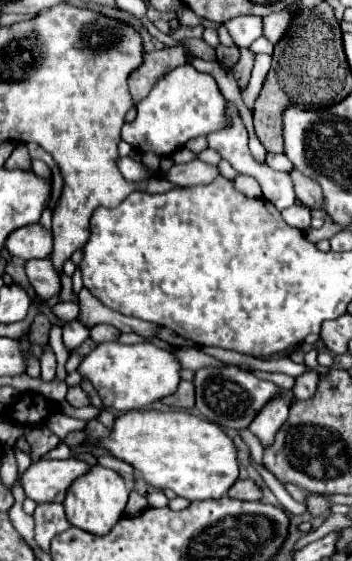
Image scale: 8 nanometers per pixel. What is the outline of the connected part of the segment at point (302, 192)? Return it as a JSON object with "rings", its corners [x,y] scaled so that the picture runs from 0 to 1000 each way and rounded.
{"rings":[[[830,305],[830,323],[835,323],[835,340],[841,340],[841,351],[858,358],[858,365],[875,365],[875,369],[915,369],[915,355],[909,355],[909,330],[858,312],[852,305]]]}

